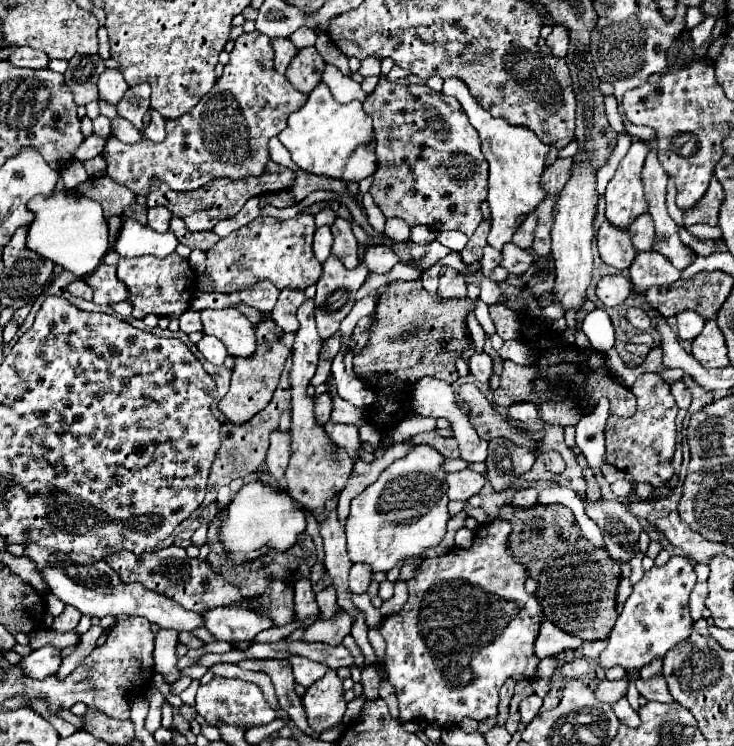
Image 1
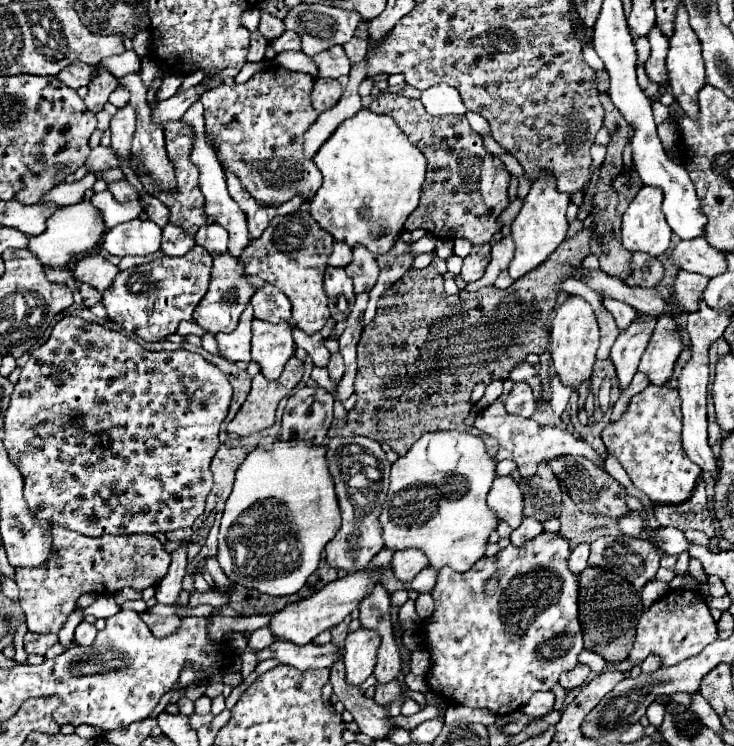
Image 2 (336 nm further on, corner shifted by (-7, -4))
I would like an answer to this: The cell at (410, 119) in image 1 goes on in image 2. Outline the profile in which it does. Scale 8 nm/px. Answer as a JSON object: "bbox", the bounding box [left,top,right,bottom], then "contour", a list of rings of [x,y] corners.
{"bbox":[370,92,510,246],"contour":[[[382,92],[370,106],[372,112],[388,114],[428,160],[420,204],[404,228],[408,232],[424,228],[438,240],[466,238],[474,246],[488,244],[500,232],[496,220],[508,206],[510,172],[498,156],[486,150],[482,136],[470,128],[466,116],[430,116],[420,100],[390,92]]]}

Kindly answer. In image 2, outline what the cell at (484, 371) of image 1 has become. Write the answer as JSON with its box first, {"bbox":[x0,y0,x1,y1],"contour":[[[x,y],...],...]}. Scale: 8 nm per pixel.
{"bbox":[504,382,536,418],"contour":[[[514,382],[510,394],[504,400],[504,406],[510,414],[518,414],[524,418],[530,418],[534,408],[536,408],[536,400],[532,396],[532,390],[526,382]]]}

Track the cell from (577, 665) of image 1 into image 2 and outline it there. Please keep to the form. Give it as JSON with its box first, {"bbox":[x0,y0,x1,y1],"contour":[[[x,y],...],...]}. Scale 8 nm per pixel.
{"bbox":[560,664,590,690],"contour":[[[578,664],[574,670],[560,676],[560,686],[564,690],[578,690],[580,686],[584,686],[588,674],[590,674],[590,668],[586,664]]]}

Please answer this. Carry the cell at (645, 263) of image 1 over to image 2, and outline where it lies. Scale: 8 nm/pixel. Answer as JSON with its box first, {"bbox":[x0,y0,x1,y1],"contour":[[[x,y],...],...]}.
{"bbox":[610,314,656,388],"contour":[[[640,314],[630,324],[630,328],[620,332],[620,336],[616,338],[616,342],[612,346],[612,352],[610,352],[610,358],[616,366],[620,388],[626,388],[630,384],[632,376],[636,374],[640,356],[642,356],[648,340],[652,336],[654,324],[656,324],[656,316]]]}

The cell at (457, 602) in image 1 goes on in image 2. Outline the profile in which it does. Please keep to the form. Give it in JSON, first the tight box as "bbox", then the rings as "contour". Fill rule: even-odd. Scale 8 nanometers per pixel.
{"bbox":[422,532,584,716],"contour":[[[542,532],[522,546],[510,544],[492,558],[480,558],[466,572],[442,568],[432,588],[434,612],[422,622],[422,636],[430,652],[430,670],[426,674],[430,690],[452,704],[486,708],[496,716],[520,710],[538,690],[552,690],[560,674],[578,664],[578,654],[584,648],[576,610],[576,574],[566,568],[568,556],[570,546],[560,534]],[[496,572],[500,572],[498,592],[486,596],[482,586]]]}

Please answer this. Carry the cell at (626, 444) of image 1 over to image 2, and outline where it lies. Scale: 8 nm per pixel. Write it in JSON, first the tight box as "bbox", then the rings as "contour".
{"bbox":[602,384,702,504],"contour":[[[650,384],[630,400],[626,412],[618,420],[604,426],[602,440],[608,454],[620,460],[632,484],[642,490],[654,504],[680,504],[682,500],[690,498],[702,472],[688,460],[688,456],[684,456],[680,432],[682,412],[676,390]]]}

